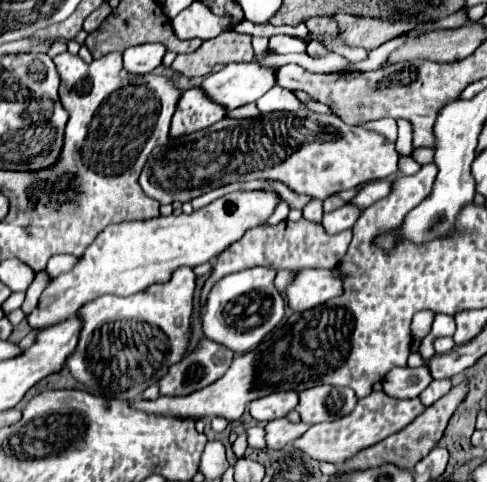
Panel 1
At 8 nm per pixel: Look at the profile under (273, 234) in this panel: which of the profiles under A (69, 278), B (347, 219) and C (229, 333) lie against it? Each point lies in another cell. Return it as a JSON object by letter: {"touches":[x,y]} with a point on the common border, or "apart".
{"A":{"touches":[236,240]},"B":{"touches":[333,234]},"C":{"touches":[235,272]}}

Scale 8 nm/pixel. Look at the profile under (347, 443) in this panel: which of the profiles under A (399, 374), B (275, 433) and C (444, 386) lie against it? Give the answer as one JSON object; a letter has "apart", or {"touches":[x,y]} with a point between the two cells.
{"A":{"touches":[398,398]},"B":{"touches":[300,436]},"C":{"touches":[421,402]}}

